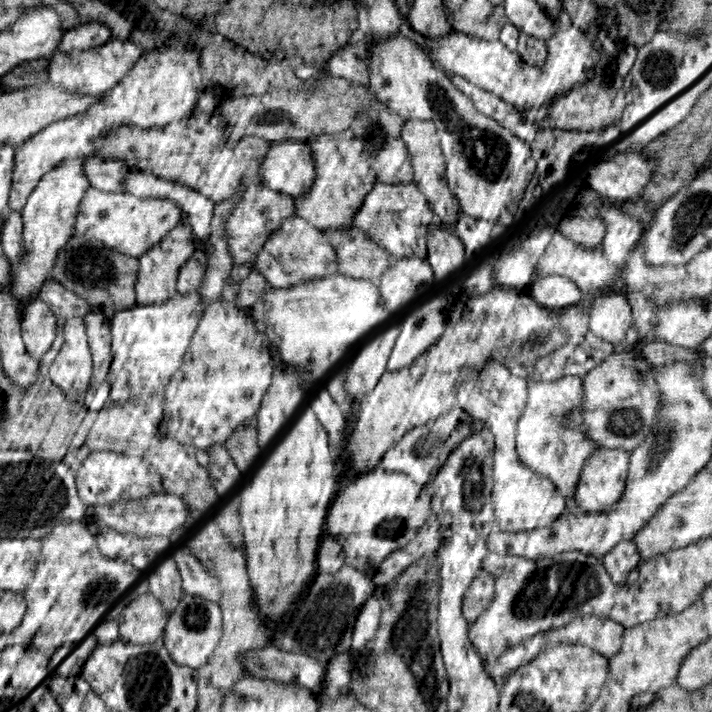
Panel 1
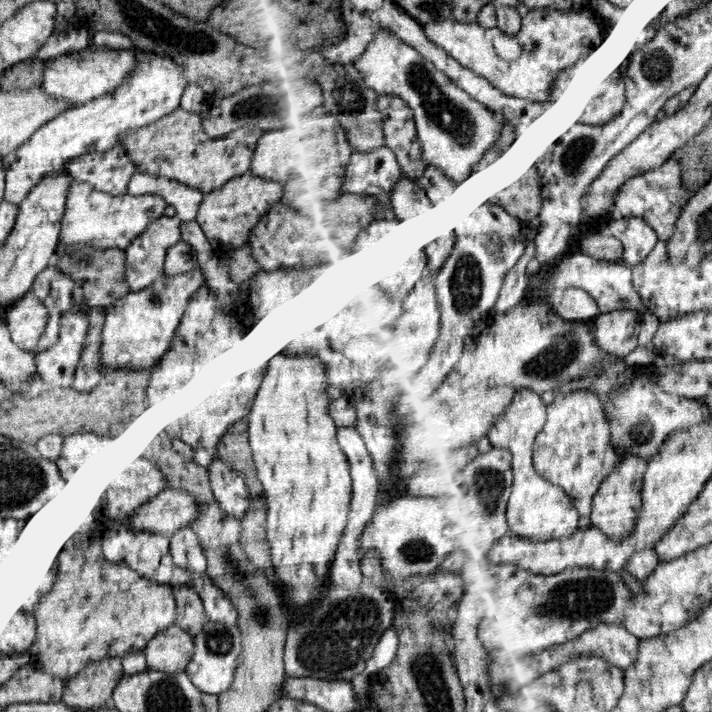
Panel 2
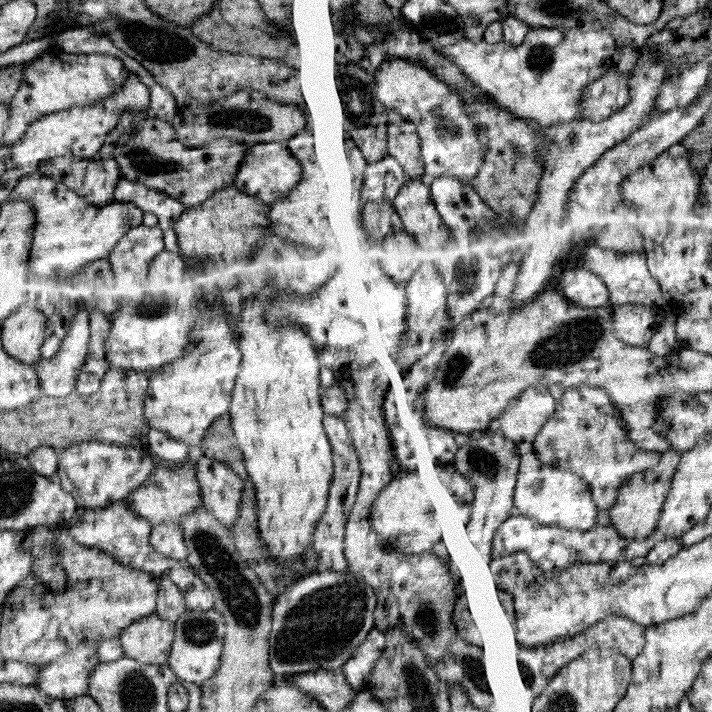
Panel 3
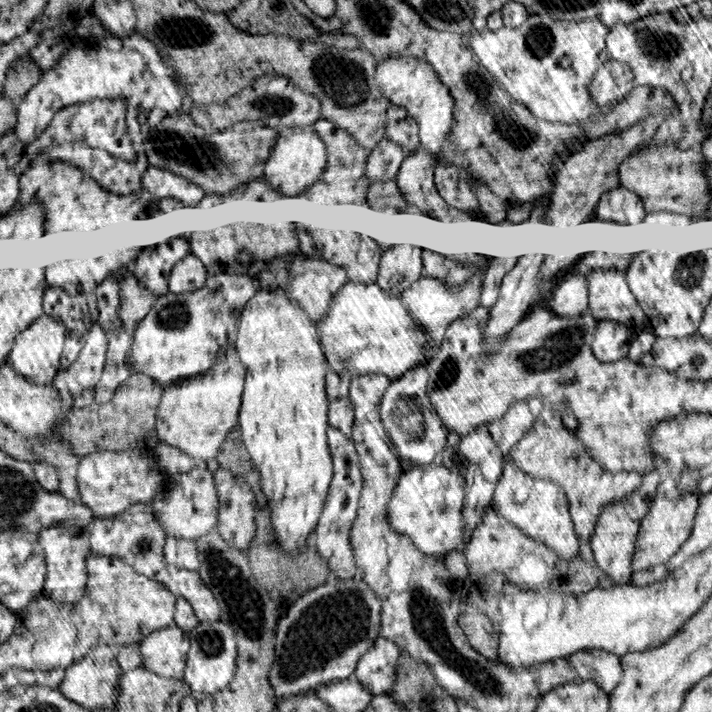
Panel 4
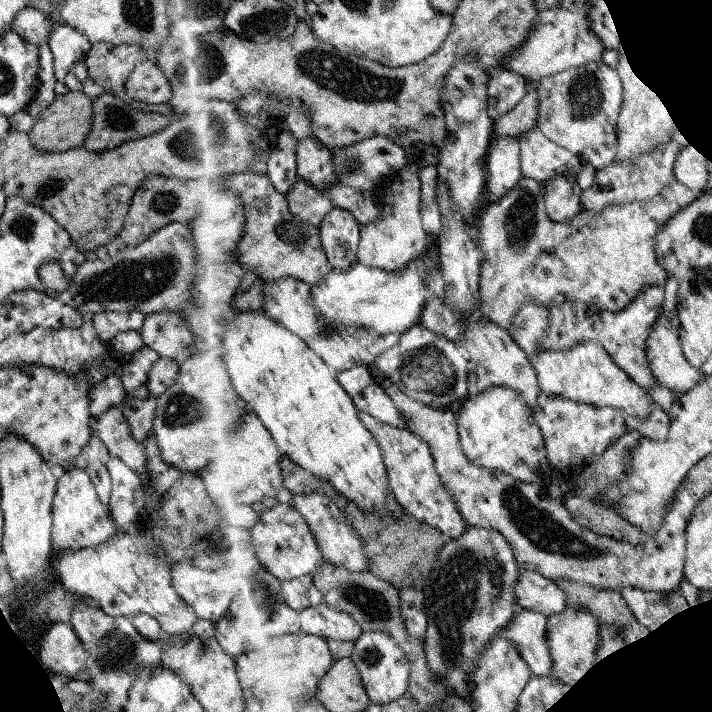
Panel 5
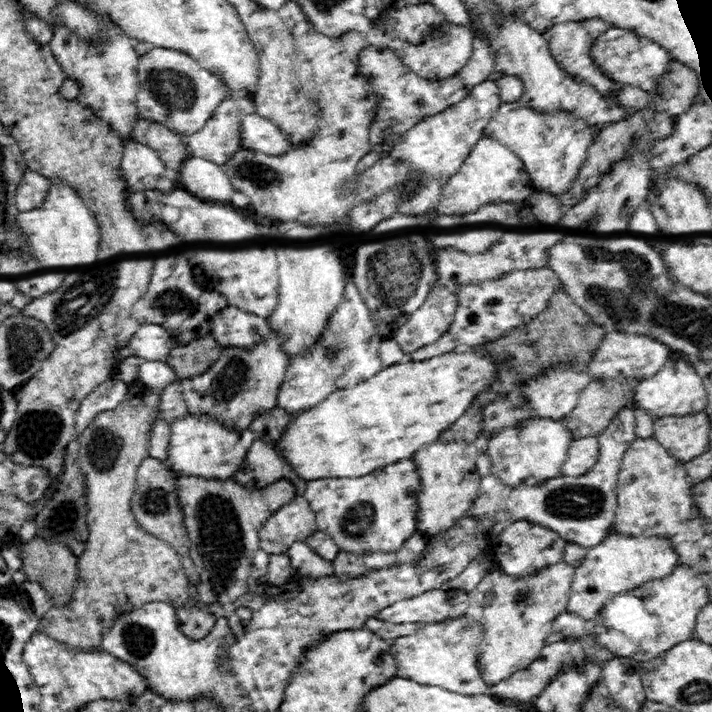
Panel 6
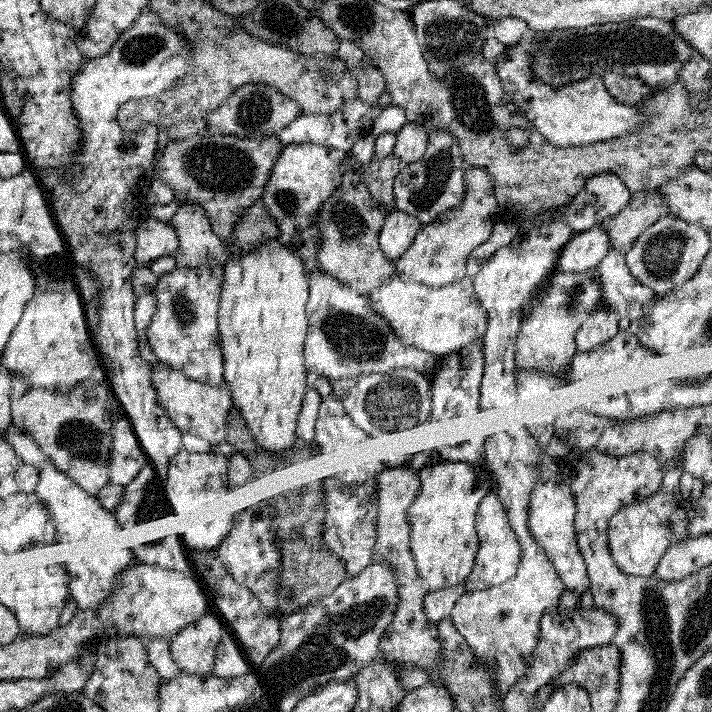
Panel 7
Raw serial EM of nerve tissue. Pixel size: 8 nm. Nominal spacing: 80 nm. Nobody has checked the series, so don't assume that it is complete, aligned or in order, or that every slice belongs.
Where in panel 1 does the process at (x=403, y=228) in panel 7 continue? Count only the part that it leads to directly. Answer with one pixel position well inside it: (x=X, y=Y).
(x=406, y=279)

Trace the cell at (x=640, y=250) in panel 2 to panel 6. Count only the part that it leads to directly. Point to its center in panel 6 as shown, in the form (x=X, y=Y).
(x=142, y=169)

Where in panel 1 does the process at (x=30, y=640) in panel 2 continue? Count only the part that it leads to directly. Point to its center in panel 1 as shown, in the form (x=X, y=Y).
(x=4, y=610)

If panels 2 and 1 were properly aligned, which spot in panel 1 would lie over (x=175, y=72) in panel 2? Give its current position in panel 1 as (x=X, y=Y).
(x=181, y=76)

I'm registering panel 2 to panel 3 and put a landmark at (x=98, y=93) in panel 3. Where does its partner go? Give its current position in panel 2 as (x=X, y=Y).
(x=119, y=92)

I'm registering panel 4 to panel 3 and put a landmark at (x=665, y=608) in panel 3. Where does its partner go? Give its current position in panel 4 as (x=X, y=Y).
(x=645, y=638)

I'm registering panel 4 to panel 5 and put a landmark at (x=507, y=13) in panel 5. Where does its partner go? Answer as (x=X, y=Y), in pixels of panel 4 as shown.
(x=659, y=132)

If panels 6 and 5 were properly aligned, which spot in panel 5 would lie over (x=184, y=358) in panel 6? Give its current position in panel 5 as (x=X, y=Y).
(x=299, y=185)

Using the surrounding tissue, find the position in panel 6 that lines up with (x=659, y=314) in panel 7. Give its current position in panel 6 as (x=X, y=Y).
(x=235, y=82)

